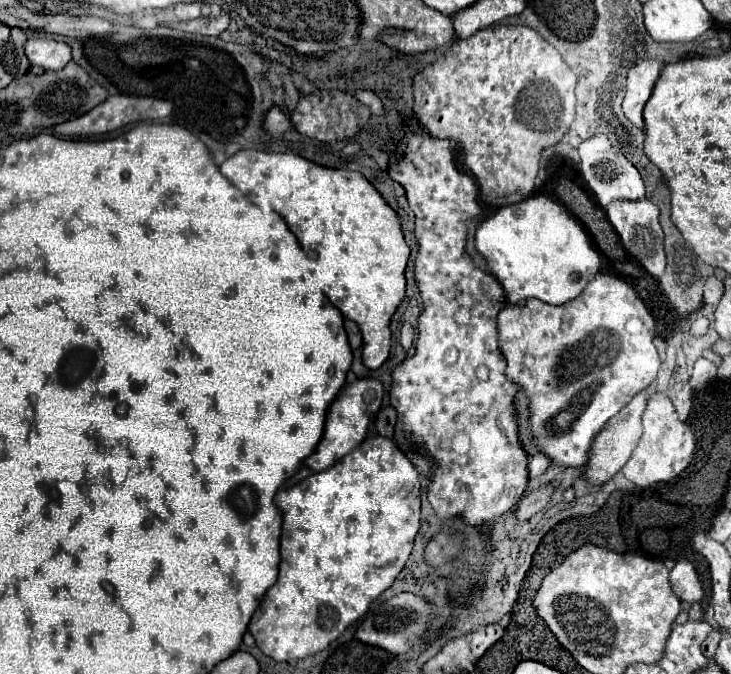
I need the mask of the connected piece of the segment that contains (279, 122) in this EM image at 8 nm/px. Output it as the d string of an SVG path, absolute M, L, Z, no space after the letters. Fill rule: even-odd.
M272 107L272 109L266 113L264 127L266 127L266 131L268 131L270 135L274 135L274 137L280 139L280 137L284 135L284 131L292 129L292 123L284 117L284 113L282 113L278 107Z

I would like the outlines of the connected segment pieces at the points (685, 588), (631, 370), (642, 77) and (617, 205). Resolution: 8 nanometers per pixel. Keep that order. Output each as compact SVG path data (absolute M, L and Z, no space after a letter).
M680 559L674 565L670 572L670 585L672 585L672 591L678 595L678 599L688 605L700 601L704 595L698 573L688 559Z
M598 273L598 277L594 277L594 281L590 281L590 285L586 285L584 293L580 297L576 297L574 301L568 301L568 305L550 307L544 301L528 299L526 305L512 305L512 303L508 303L500 311L500 315L498 315L498 343L500 343L500 351L504 353L504 357L508 361L506 375L512 381L516 381L518 385L522 385L526 395L530 397L530 413L532 413L530 415L530 427L532 427L532 433L536 437L536 447L540 451L544 451L552 459L552 465L556 465L556 467L582 467L586 463L588 449L590 449L596 433L600 433L604 429L604 425L616 413L620 413L622 407L626 407L632 401L634 395L644 391L656 379L656 373L660 369L660 357L658 357L658 351L654 347L654 333L656 333L654 317L648 313L646 305L638 299L634 289L628 283L624 283L622 279L618 279L614 275L606 275L606 273Z
M650 59L650 61L640 61L628 69L626 89L624 89L626 97L622 103L622 111L634 125L644 127L642 109L644 109L646 101L650 99L652 87L654 87L662 67L664 67L664 63L660 59Z
M648 199L612 201L610 205L606 205L606 215L608 221L614 225L614 229L618 231L627 253L652 277L660 277L666 267L666 255L664 255L664 233L658 223L658 207Z

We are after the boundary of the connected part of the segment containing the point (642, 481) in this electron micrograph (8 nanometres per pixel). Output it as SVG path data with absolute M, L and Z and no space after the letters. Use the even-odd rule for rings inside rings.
M654 393L648 399L646 411L642 415L642 427L644 427L642 439L640 439L638 447L634 449L630 461L624 465L622 473L636 487L648 489L650 485L676 479L680 473L686 471L686 467L690 465L694 451L696 451L696 439L694 439L692 429L678 419L670 399L664 393Z

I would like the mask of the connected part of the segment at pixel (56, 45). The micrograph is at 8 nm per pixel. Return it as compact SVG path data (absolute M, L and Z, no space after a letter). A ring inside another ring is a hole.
M32 37L26 41L24 49L26 57L30 59L30 65L40 65L44 69L58 71L70 61L70 45L64 41Z

